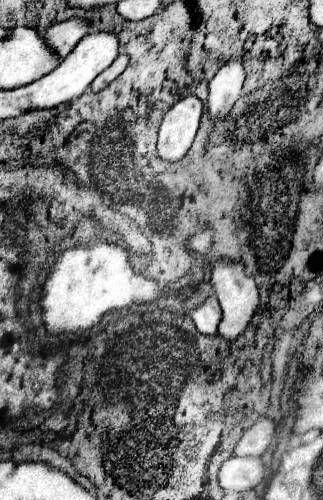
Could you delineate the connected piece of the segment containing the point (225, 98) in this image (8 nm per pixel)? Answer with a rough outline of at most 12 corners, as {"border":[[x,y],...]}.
{"border":[[228,60],[210,80],[208,112],[224,118],[242,92],[242,60]]}

